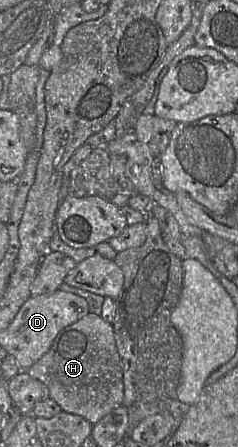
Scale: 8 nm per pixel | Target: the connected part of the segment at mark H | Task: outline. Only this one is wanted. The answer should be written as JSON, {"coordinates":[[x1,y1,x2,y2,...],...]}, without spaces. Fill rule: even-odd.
{"coordinates":[[89,312,62,329,50,349,27,371,41,381,62,411,83,417,92,425,123,402,122,362,111,323]]}

